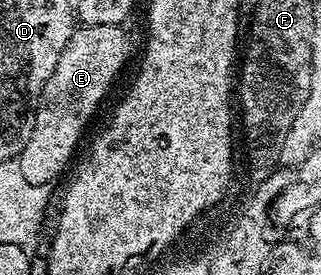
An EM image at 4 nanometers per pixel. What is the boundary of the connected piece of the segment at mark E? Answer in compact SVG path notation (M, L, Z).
M92 24L91 26L79 25L73 36L68 40L52 76L42 89L42 97L38 100L38 105L34 112L34 127L32 136L24 148L24 152L19 154L17 162L20 164L20 172L24 172L24 180L28 184L40 184L50 186L53 178L65 168L70 162L70 157L74 154L74 149L78 146L78 141L82 138L82 133L86 130L86 125L90 122L90 117L98 110L98 105L106 98L106 93L110 90L110 85L114 82L114 77L122 70L122 65L126 62L126 34L122 26L112 24Z

